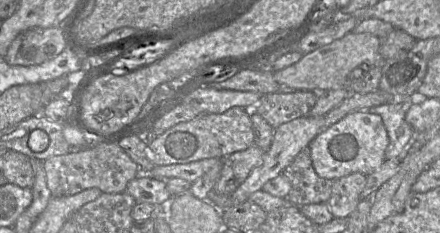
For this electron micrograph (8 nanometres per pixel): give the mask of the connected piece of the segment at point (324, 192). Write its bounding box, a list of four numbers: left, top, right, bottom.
[282,148,334,206]

